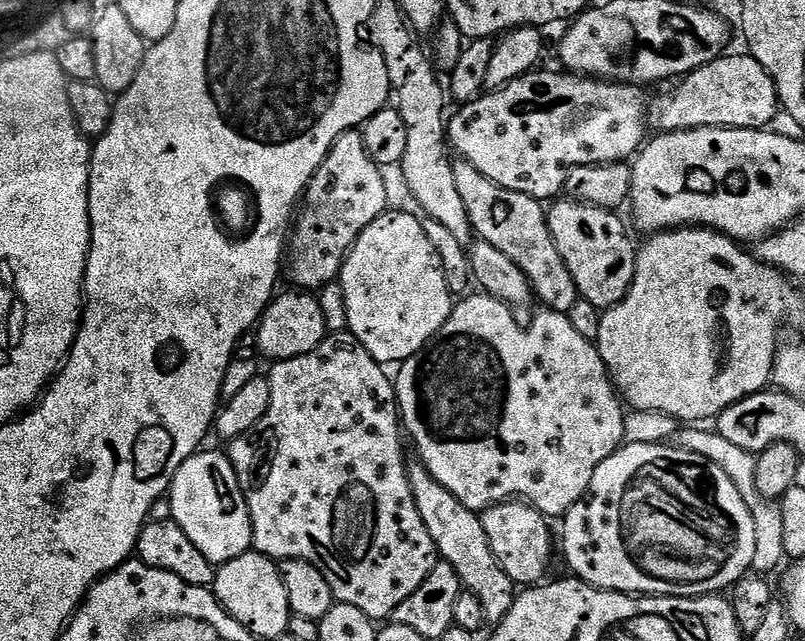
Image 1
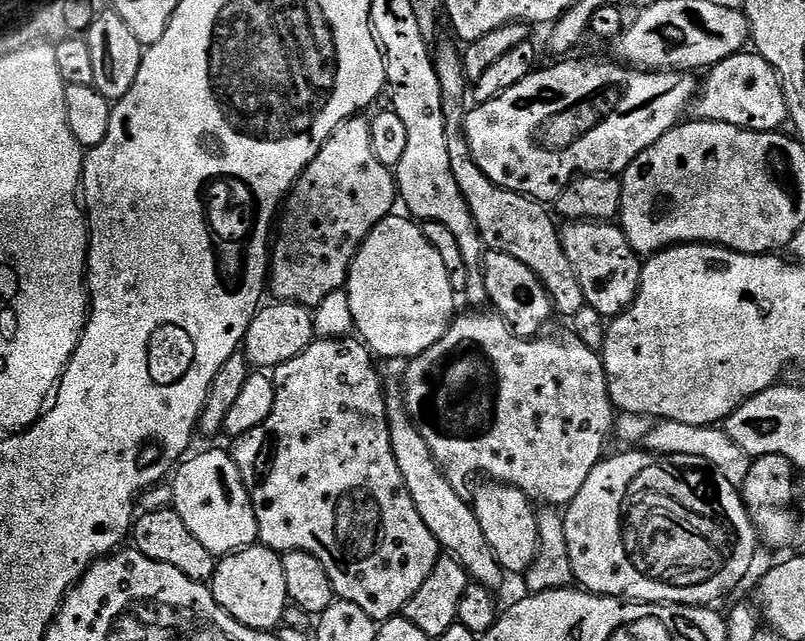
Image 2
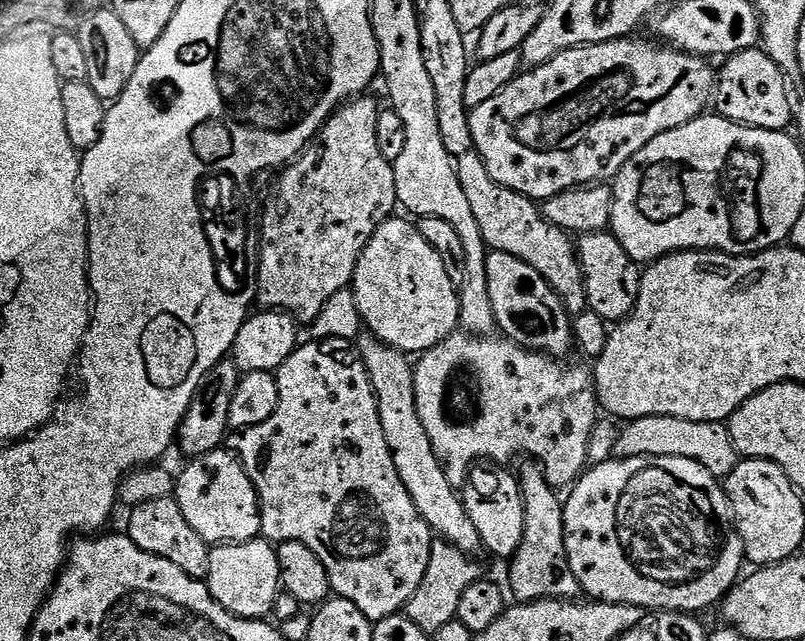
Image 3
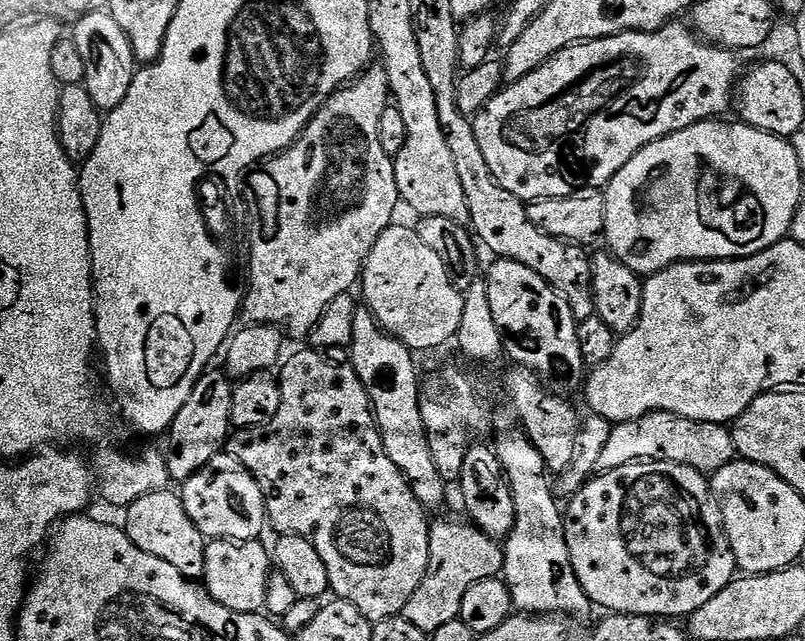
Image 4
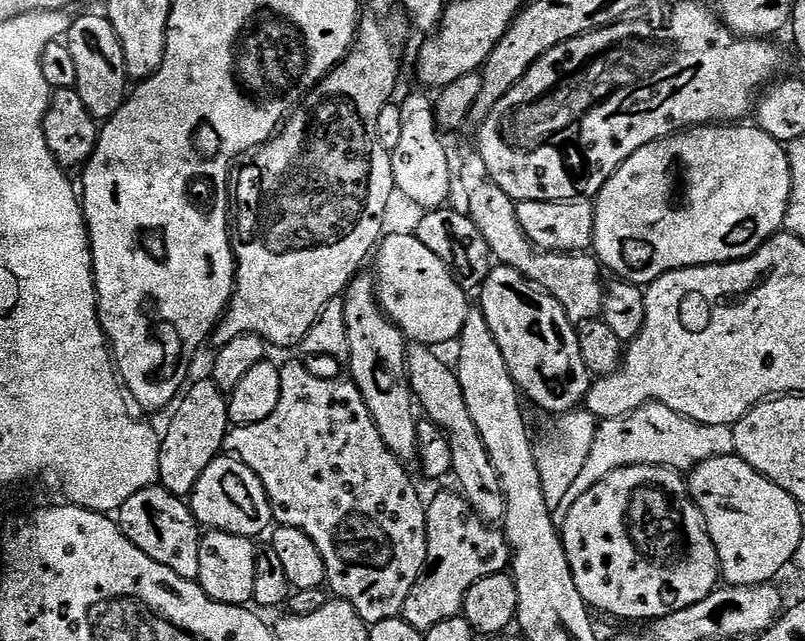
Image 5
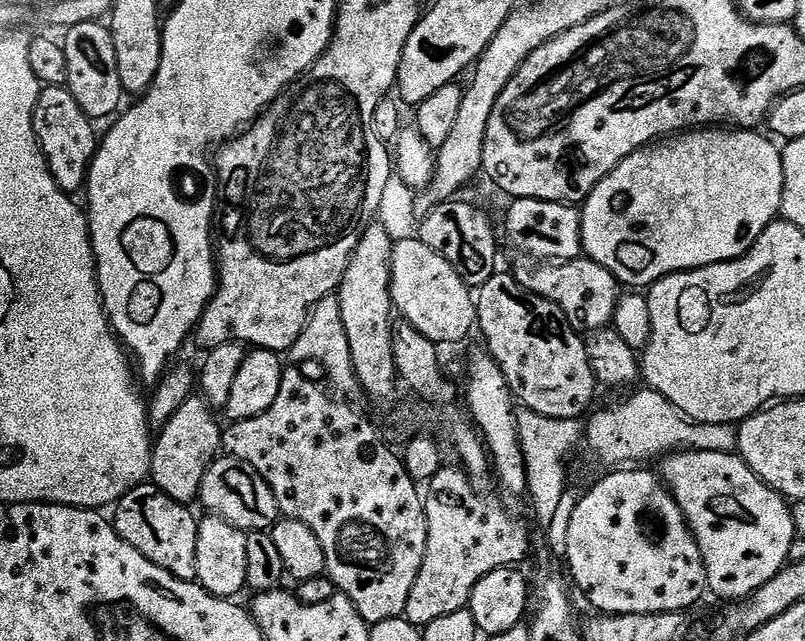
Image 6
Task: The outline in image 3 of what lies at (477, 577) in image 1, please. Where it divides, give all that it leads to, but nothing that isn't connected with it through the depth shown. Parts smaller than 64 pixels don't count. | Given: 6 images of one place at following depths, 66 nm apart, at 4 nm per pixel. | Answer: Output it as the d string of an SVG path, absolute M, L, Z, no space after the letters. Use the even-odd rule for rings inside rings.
M371 334L361 335L358 347L378 402L382 434L386 434L386 446L390 446L394 466L398 470L398 478L402 478L402 486L406 486L406 494L410 494L414 506L418 506L418 514L422 514L424 521L443 543L453 544L458 550L469 554L479 553L482 545L478 530L474 530L474 522L470 522L470 514L466 514L466 506L457 489L446 478L444 466L438 454L434 454L434 446L430 446L430 437L418 418L413 361L405 353L382 343Z

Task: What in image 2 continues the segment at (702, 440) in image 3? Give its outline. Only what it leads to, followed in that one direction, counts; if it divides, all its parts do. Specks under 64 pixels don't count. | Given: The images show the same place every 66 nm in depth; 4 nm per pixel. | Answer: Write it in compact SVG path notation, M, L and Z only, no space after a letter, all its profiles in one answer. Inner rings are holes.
M620 412L614 425L614 436L615 439L620 439L624 443L621 445L624 446L639 445L636 443L644 436L643 451L653 452L656 456L690 454L690 458L702 458L715 472L722 474L722 478L726 478L726 482L737 486L743 485L753 462L753 457L747 456L742 450L742 446L738 446L738 442L734 442L734 438L730 438L723 427L711 424L690 426L686 422L674 422L673 420L660 420L654 423L651 416Z

